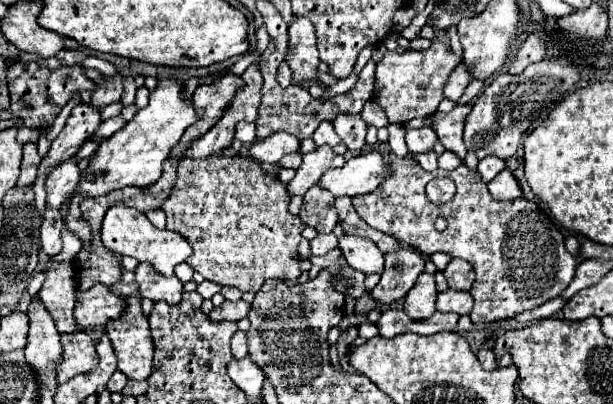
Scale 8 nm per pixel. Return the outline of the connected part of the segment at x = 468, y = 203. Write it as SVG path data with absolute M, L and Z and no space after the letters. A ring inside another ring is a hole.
M405 156L393 160L391 170L393 174L375 192L353 198L357 214L371 228L403 244L413 244L423 254L447 252L467 260L475 270L475 282L471 286L475 306L469 314L475 328L487 328L491 322L533 310L569 286L577 260L565 250L565 238L547 214L527 216L525 198L509 202L493 200L481 176L465 164L449 174L443 170L425 172L413 156ZM431 176L447 176L455 182L457 192L449 202L437 206L425 196L425 186ZM439 216L447 220L443 232L433 226Z

